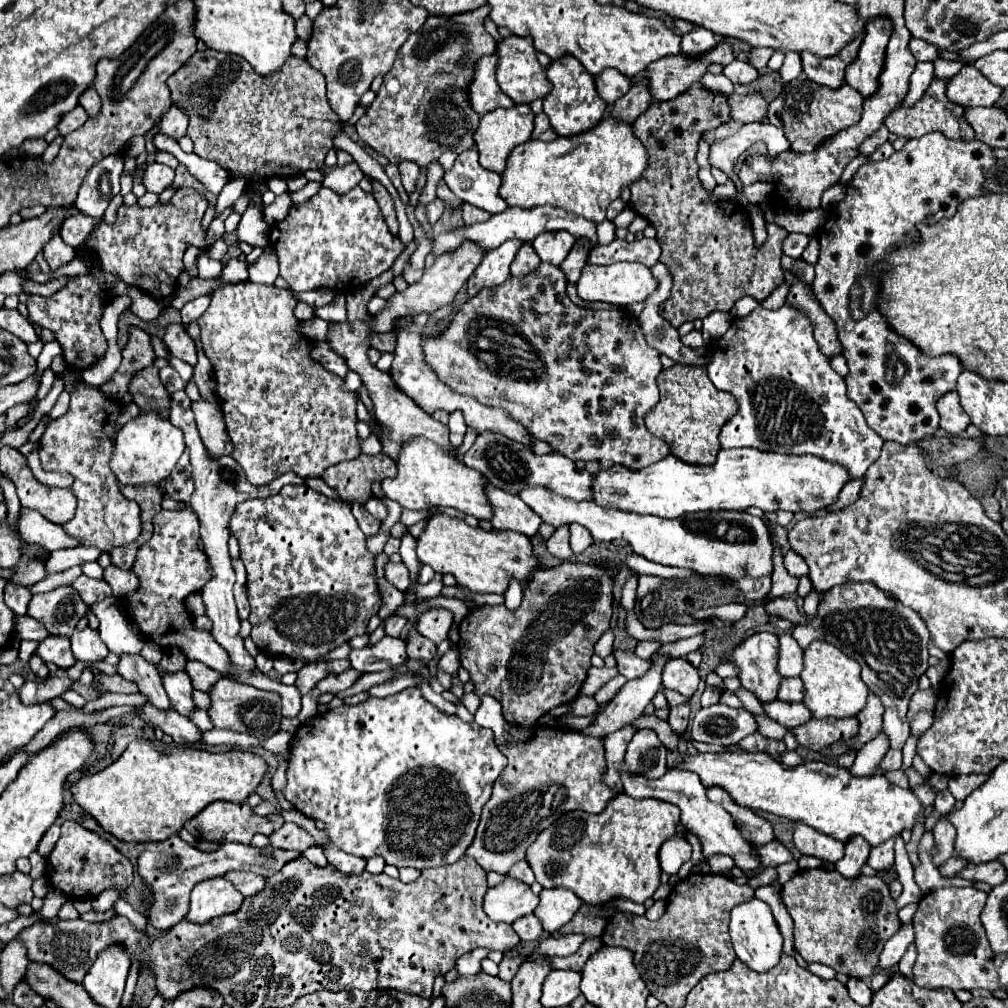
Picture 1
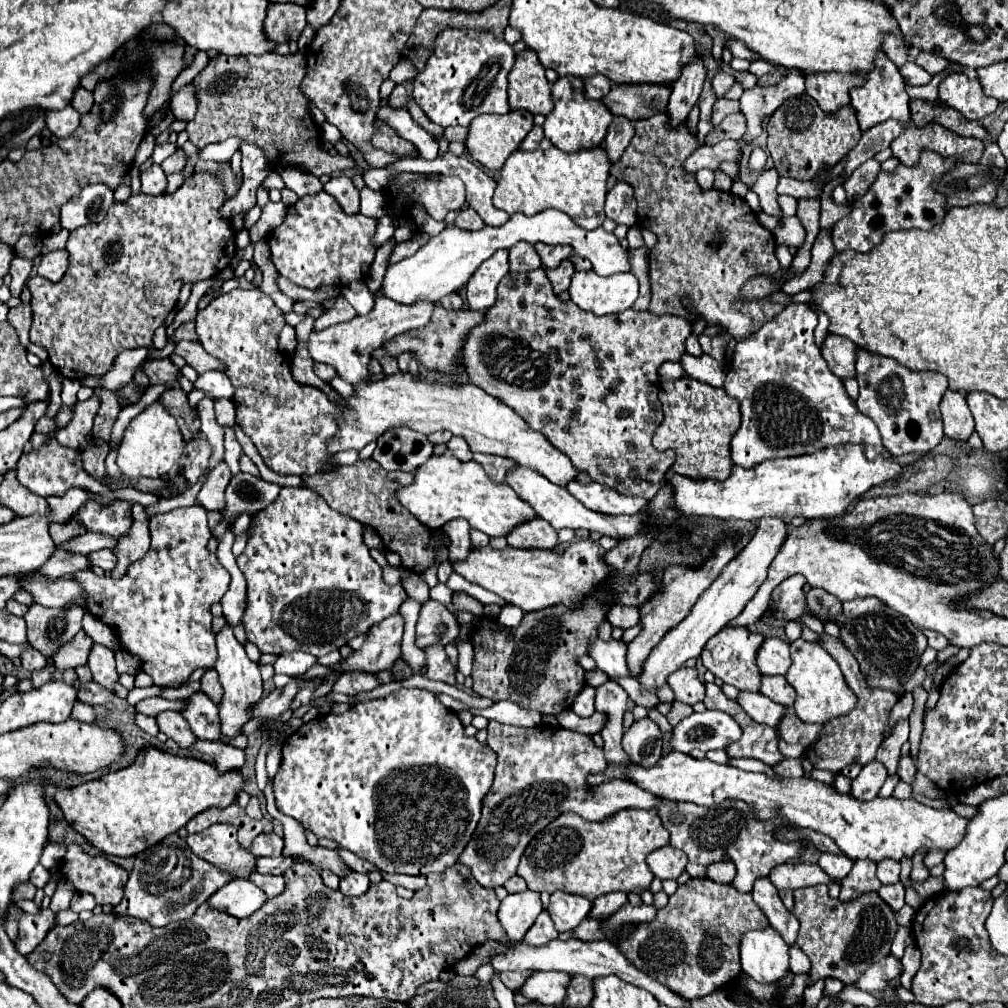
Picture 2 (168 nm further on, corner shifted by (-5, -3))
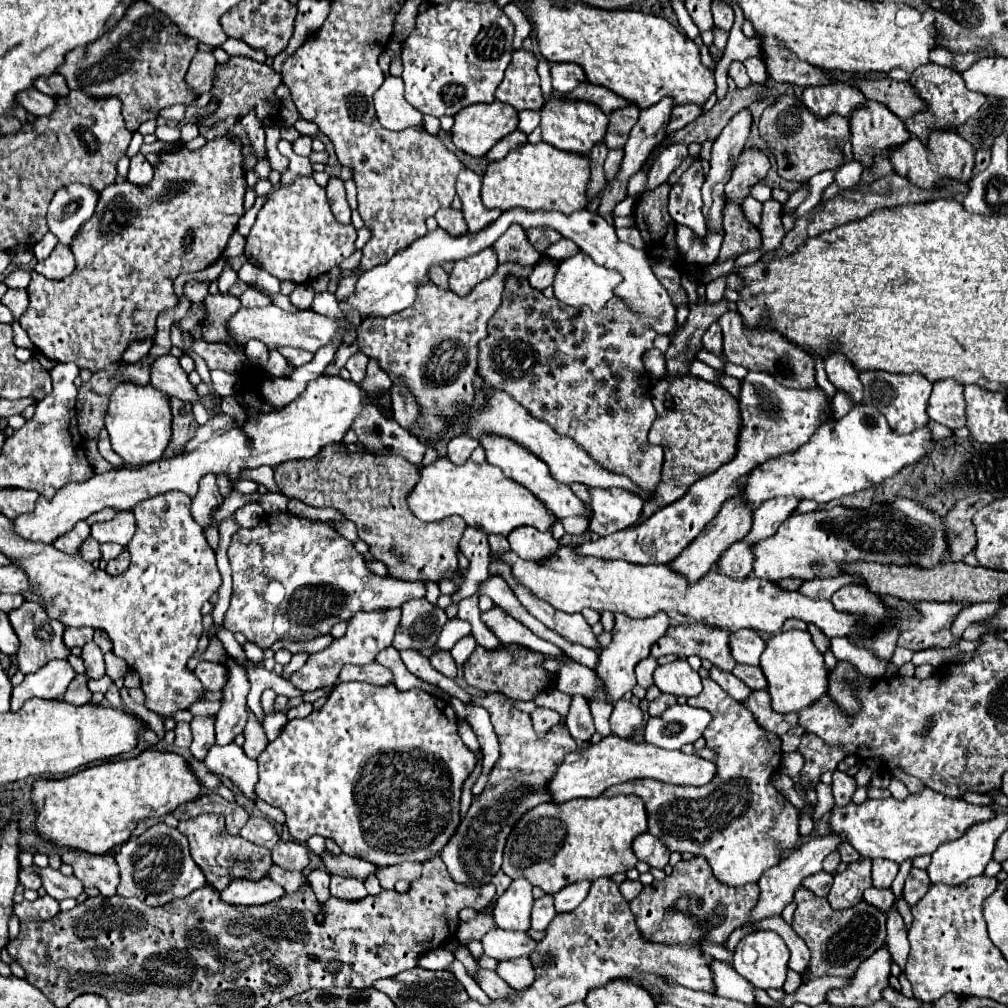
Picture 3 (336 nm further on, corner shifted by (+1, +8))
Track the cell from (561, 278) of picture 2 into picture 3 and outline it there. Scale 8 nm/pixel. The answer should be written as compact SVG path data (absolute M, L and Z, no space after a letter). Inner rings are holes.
M542 257L542 259L534 265L528 281L530 281L532 287L536 287L536 289L542 291L542 289L546 289L546 287L552 285L552 281L554 281L554 277L556 277L556 271L558 271L558 261L552 259L552 257Z

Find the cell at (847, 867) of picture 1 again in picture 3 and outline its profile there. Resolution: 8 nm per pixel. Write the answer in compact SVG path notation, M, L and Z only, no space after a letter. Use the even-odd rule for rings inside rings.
M870 859L854 861L834 877L828 901L832 903L834 909L852 907L862 899L862 893L868 887L872 887L872 861Z

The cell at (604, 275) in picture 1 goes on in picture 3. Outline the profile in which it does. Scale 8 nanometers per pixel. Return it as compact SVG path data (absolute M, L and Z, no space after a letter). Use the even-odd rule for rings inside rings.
M580 251L574 257L560 263L552 289L554 289L554 297L566 305L572 305L572 307L588 305L592 311L600 311L614 297L614 289L618 285L620 285L620 273L618 271L594 265L592 259L588 259L588 255L584 255Z

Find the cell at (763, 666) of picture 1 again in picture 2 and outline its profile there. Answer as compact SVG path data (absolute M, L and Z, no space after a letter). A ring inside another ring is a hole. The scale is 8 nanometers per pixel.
M726 626L716 636L712 636L700 654L702 664L706 670L710 670L716 678L720 678L724 684L732 684L738 690L750 690L758 692L758 682L762 674L758 674L758 666L754 666L754 654L758 652L758 644L762 644L764 636L752 634L748 628L742 626Z

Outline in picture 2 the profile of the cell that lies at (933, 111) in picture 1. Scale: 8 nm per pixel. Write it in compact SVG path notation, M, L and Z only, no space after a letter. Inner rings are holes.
M910 126L892 144L892 156L904 166L916 166L924 150L942 154L942 158L956 158L958 164L978 164L984 152L984 142L978 138L960 138L942 126L926 126L918 130Z

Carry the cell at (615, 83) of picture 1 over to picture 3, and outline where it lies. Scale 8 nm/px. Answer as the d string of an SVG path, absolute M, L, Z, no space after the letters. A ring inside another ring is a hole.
M556 63L552 65L552 87L558 95L572 93L580 83L586 81L584 69L574 63Z

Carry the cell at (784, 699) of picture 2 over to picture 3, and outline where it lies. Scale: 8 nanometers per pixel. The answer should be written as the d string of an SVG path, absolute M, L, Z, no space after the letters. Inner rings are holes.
M736 665L732 671L738 679L742 679L748 687L752 689L766 689L768 681L764 679L764 673L760 671L760 667L752 667L752 665Z

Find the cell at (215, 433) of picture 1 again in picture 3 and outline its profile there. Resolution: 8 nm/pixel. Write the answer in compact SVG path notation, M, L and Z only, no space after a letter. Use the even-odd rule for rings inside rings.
M204 475L198 495L192 499L192 517L206 529L210 525L210 513L218 505L222 505L222 495L218 493L216 475Z

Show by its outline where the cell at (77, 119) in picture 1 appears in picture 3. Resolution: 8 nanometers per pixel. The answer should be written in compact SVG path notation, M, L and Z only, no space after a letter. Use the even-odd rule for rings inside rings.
M26 89L22 91L18 97L18 103L28 109L28 113L36 115L36 117L42 117L42 115L52 115L52 111L56 109L56 99L36 91L36 89Z

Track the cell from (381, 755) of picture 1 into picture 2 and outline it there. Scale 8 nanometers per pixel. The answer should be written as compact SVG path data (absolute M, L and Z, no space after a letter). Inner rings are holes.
M402 688L398 692L384 696L384 698L358 702L348 712L338 714L338 716L336 714L320 714L314 720L302 724L292 736L288 736L282 746L280 770L274 776L274 798L276 798L276 808L282 814L288 814L294 820L298 820L304 830L310 830L318 838L336 840L342 848L376 864L380 870L396 872L396 874L410 874L410 876L426 876L430 872L442 872L458 860L458 854L464 850L466 842L470 840L470 836L478 824L480 804L482 804L486 790L490 790L490 786L492 786L494 768L496 768L494 752L488 746L482 746L476 738L466 736L464 726L458 720L456 712L448 710L438 700L436 694L432 694L428 690L418 690L418 688L410 688L410 690Z

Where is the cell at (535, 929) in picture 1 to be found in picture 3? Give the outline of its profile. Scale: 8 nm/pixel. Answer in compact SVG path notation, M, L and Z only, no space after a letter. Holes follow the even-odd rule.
M544 895L534 901L534 907L532 907L532 929L534 931L544 931L554 919L556 911L554 911L552 901L554 901L552 895Z

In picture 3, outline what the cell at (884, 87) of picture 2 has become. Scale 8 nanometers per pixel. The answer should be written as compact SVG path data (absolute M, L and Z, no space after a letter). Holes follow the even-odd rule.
M866 99L864 107L852 115L850 131L854 159L862 161L866 167L872 163L874 155L886 153L886 149L910 139L904 121L896 119L884 103L874 103L870 99Z

